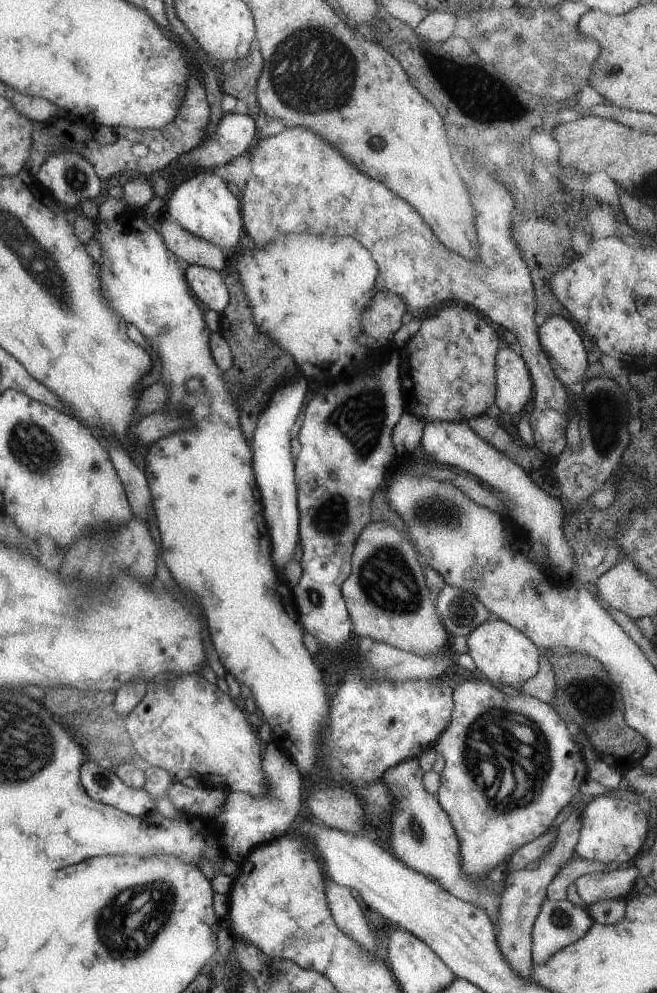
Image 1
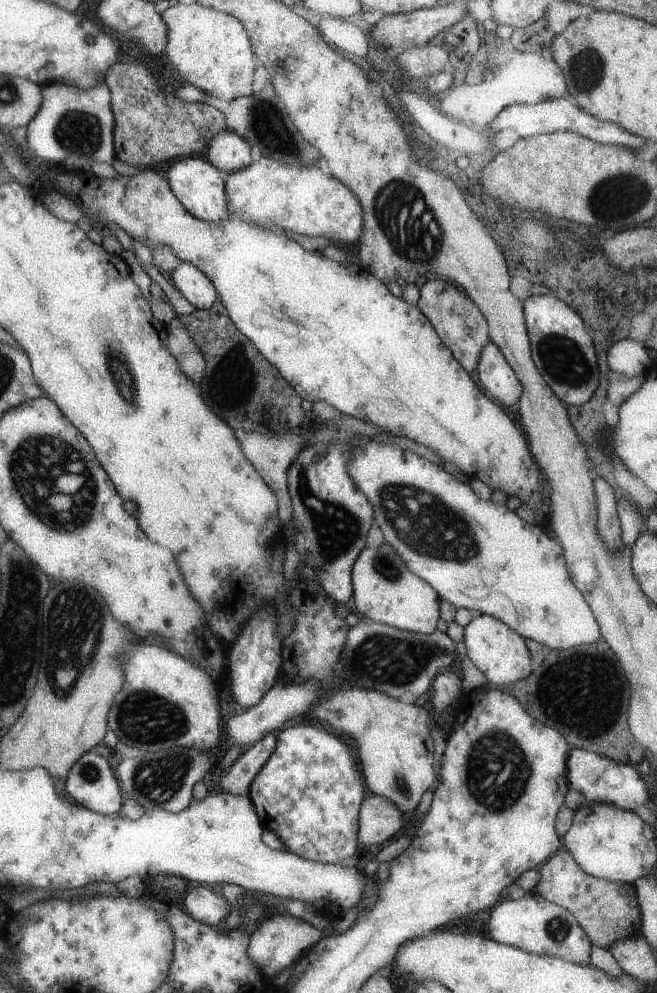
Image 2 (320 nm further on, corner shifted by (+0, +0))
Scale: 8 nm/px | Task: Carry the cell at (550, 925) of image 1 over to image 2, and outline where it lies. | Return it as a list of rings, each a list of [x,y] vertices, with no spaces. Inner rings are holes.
[[[530,891],[520,900],[498,902],[487,920],[486,930],[491,941],[521,951],[554,957],[579,965],[590,964],[591,944],[575,918],[561,906],[545,901]]]

